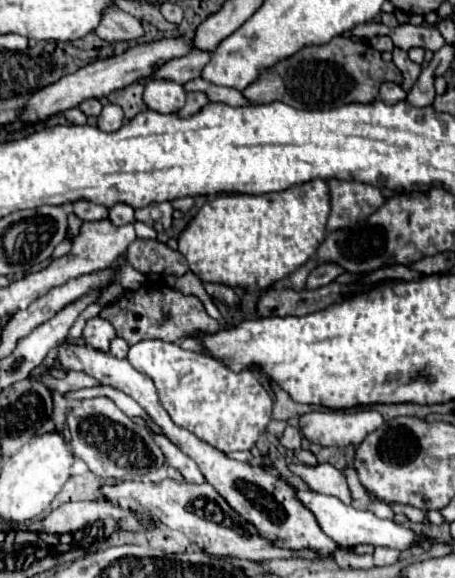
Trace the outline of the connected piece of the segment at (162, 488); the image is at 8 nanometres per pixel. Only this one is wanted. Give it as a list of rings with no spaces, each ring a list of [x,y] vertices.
[[[127,480],[117,486],[105,486],[105,496],[113,502],[129,502],[135,506],[141,506],[153,514],[159,522],[165,526],[183,532],[193,544],[199,544],[201,550],[205,550],[211,556],[219,558],[245,558],[245,560],[271,560],[271,558],[303,558],[303,560],[319,560],[319,556],[311,550],[283,550],[275,548],[267,540],[263,540],[257,530],[243,520],[229,504],[219,496],[219,492],[211,484],[177,484],[175,480],[161,480],[161,482],[137,482]]]

